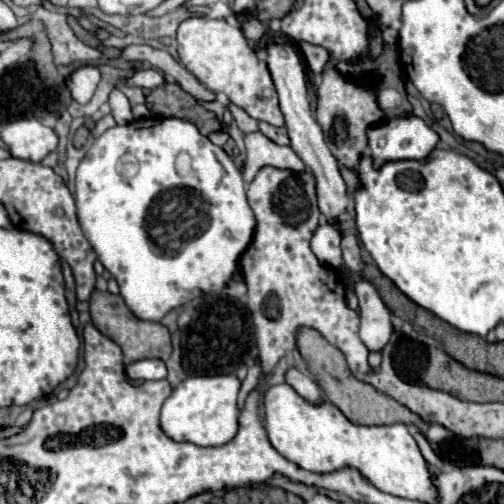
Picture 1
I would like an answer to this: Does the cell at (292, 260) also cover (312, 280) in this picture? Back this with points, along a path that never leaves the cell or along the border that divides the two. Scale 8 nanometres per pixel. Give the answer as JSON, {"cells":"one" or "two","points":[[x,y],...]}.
{"cells":"one","points":[[299,269]]}

